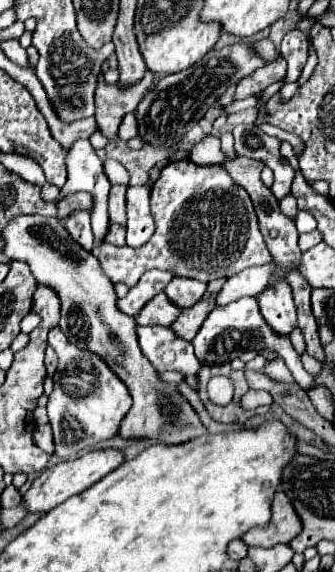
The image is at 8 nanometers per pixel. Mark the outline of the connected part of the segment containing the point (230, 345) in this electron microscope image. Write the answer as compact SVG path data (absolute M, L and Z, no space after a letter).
M242 297L242 299L226 305L226 309L214 309L206 317L206 321L202 323L198 335L192 339L192 345L194 345L194 353L196 353L198 361L204 363L204 365L230 363L232 359L240 357L246 351L258 351L258 349L266 347L266 349L276 351L284 359L284 363L290 369L294 381L304 391L310 391L316 385L314 377L310 373L306 373L306 369L302 367L300 355L294 351L290 339L288 337L276 337L276 333L266 325L266 321L262 321L262 315L258 311L258 301L254 297Z

